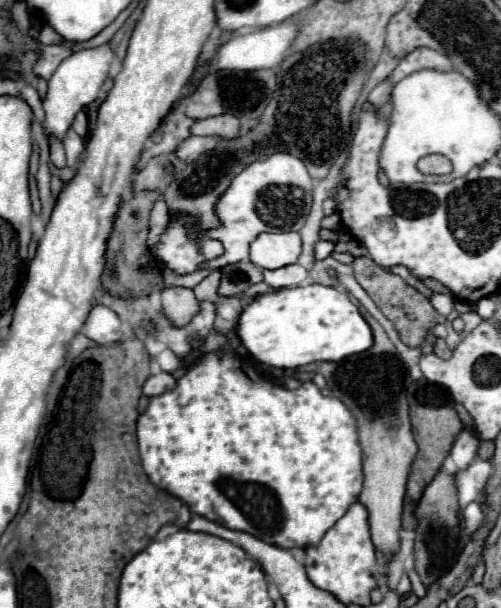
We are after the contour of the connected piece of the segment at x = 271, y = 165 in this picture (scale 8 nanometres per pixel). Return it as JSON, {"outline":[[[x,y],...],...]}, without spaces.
{"outline":[[[273,153],[265,161],[255,161],[247,169],[243,169],[231,183],[231,187],[221,195],[217,201],[217,215],[221,219],[221,229],[207,231],[209,237],[219,239],[225,247],[225,253],[203,267],[199,267],[195,273],[189,275],[177,275],[169,269],[163,269],[163,279],[171,287],[195,287],[199,281],[203,281],[213,269],[221,269],[229,263],[237,263],[247,259],[249,255],[249,243],[257,239],[259,233],[277,233],[277,231],[299,231],[313,205],[313,179],[307,173],[307,167],[301,159],[289,155],[289,153]]]}

